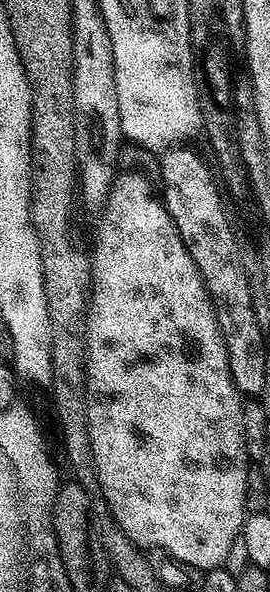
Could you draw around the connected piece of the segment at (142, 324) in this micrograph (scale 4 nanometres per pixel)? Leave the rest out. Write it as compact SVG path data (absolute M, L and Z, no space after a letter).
M121 172L113 182L104 210L100 211L101 223L93 238L91 265L89 267L89 315L85 325L85 403L87 404L87 432L91 436L93 467L97 470L103 496L117 526L136 546L149 550L166 550L171 557L200 570L213 570L224 566L231 544L241 536L241 526L247 517L245 497L251 459L245 451L243 432L243 395L233 383L227 360L227 348L223 344L221 329L215 316L213 301L201 278L191 252L181 239L175 220L167 212L164 201L153 195L150 179L141 172Z

